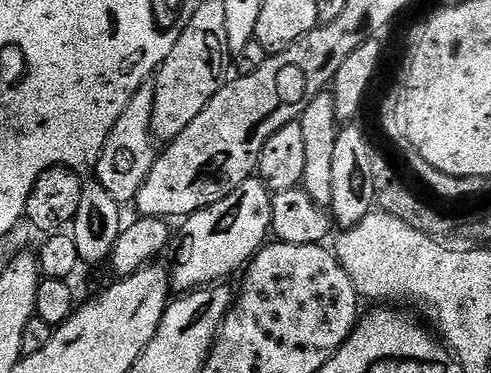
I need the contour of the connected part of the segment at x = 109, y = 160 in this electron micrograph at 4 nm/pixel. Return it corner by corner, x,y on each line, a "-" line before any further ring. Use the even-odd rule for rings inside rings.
153,77
146,79
136,92
128,107
121,114
116,126
112,128
108,142
101,152
95,177
114,196
117,202
133,203
138,196
140,186
151,172
156,159
156,146
153,132
150,131
152,106
155,105
155,82
-
155,147
155,148
154,148

